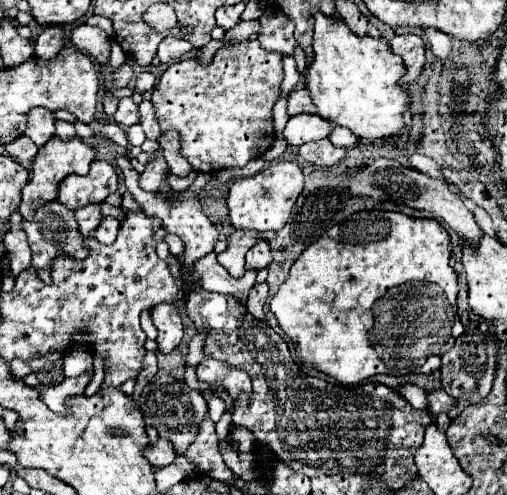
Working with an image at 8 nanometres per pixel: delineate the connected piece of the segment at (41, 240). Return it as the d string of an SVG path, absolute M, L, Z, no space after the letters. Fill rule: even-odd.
M57 200L45 202L43 206L39 206L31 220L27 220L27 218L21 220L21 228L27 234L27 240L29 240L29 246L31 246L31 252L33 252L33 266L37 268L37 274L45 284L51 282L49 270L51 270L51 262L57 256L61 256L61 254L69 254L69 256L75 256L75 258L87 256L87 248L83 246L85 238L77 230L77 222L73 218L73 212Z

